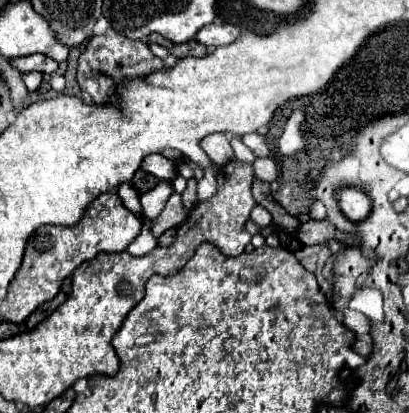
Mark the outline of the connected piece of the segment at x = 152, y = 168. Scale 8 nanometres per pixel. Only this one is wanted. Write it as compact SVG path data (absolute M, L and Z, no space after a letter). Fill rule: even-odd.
M150 155L150 157L146 157L146 161L142 163L142 169L148 171L150 175L154 175L158 181L164 181L164 183L172 183L178 177L174 161L166 159L162 155Z

